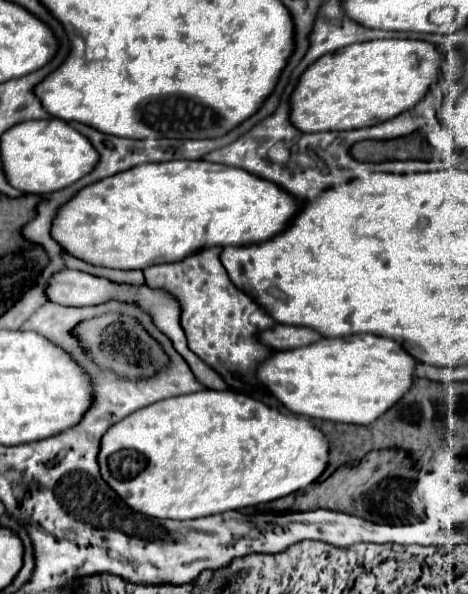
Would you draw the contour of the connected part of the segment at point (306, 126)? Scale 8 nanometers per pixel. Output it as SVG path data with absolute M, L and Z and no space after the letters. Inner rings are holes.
M425 40L351 44L311 64L291 96L291 122L301 132L355 130L387 122L419 104L441 78L445 52Z

